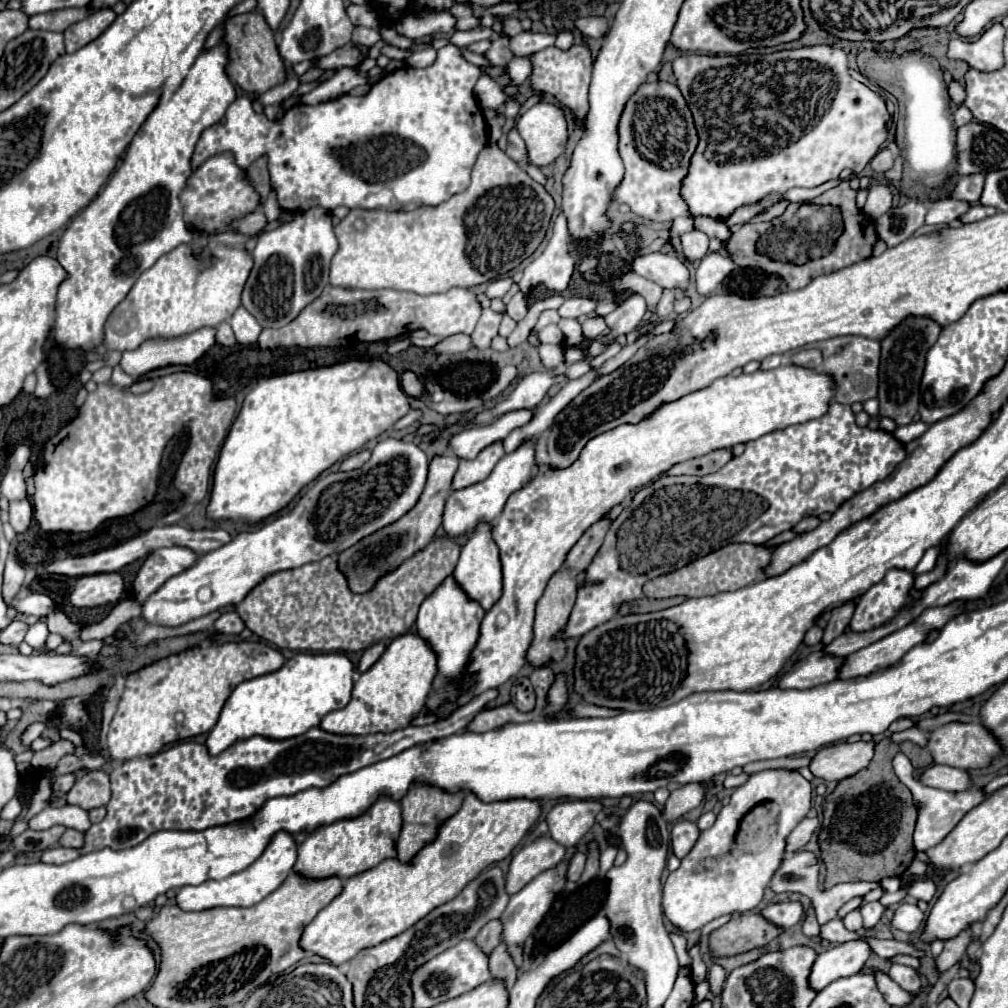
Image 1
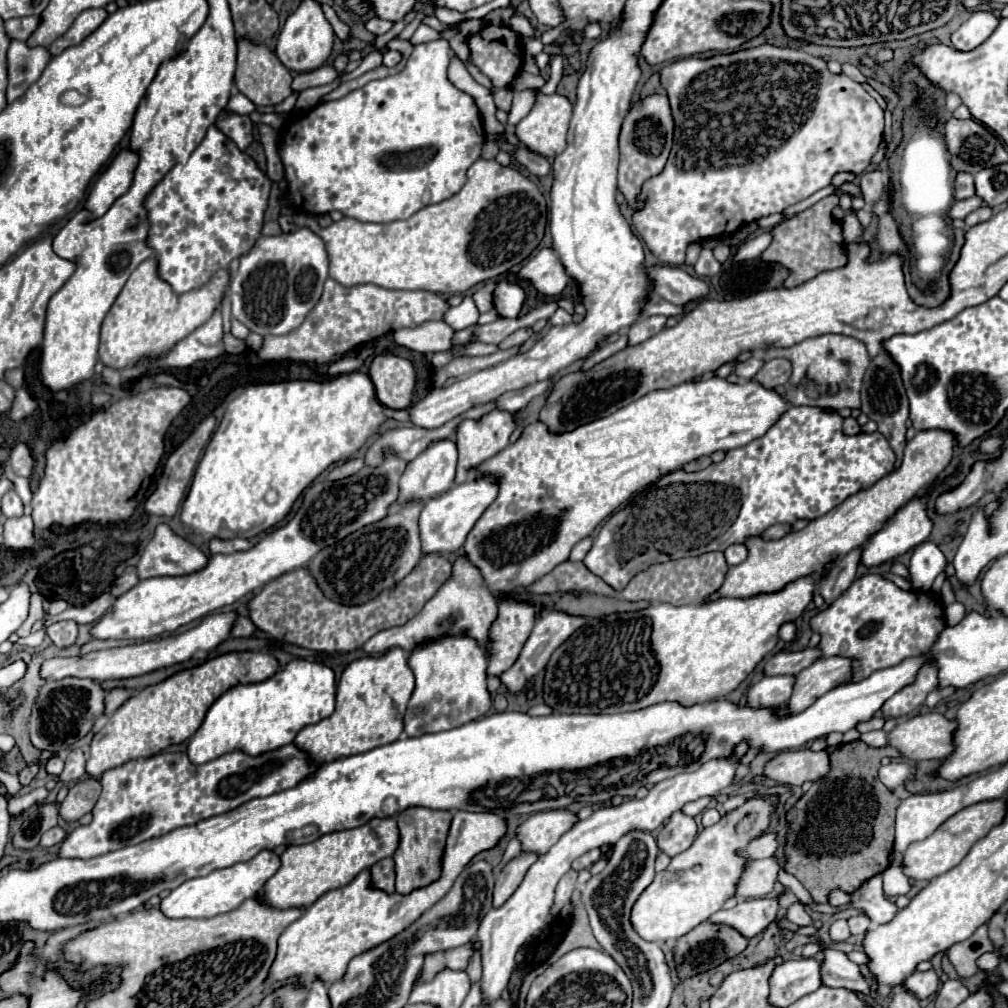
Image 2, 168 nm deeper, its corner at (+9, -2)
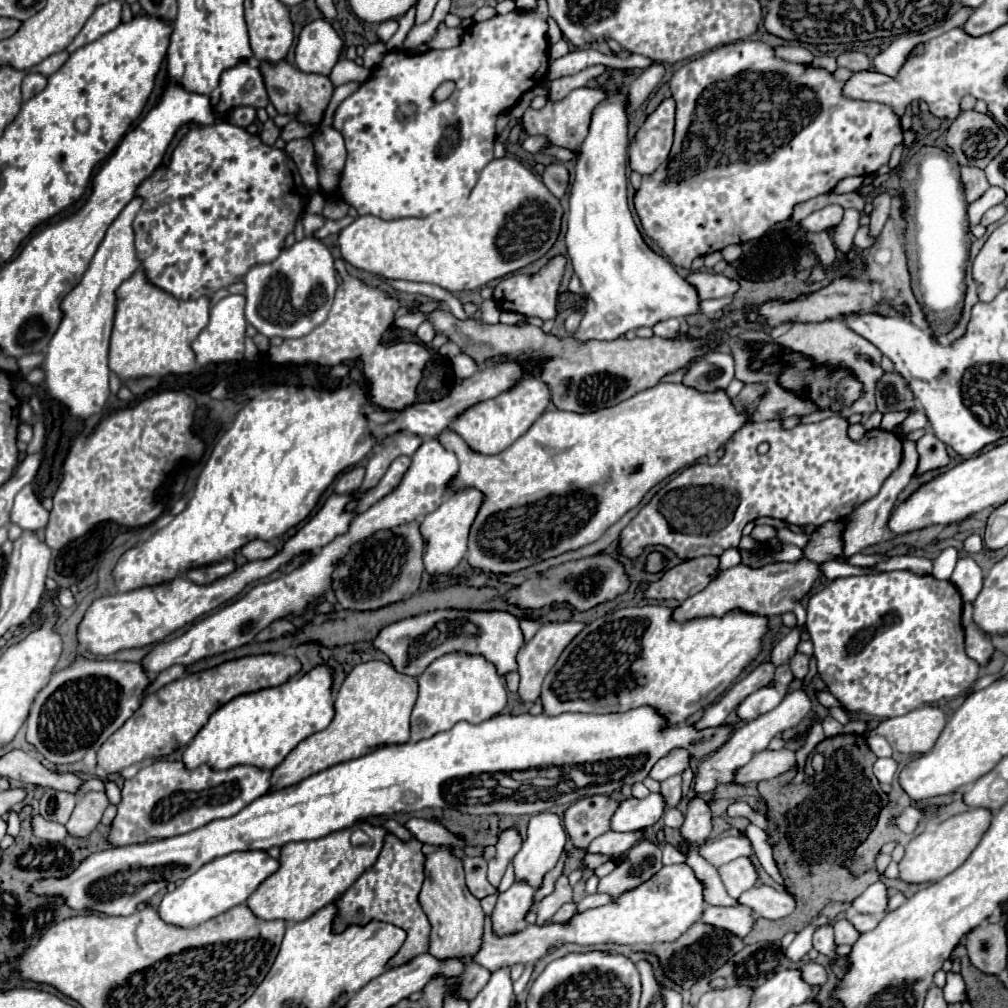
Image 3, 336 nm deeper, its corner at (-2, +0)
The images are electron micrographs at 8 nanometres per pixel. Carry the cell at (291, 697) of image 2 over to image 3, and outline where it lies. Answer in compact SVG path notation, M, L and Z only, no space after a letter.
M314 667L304 677L256 693L240 695L222 705L210 721L198 731L182 755L186 769L208 765L214 771L232 769L236 765L254 765L258 769L274 769L284 757L306 737L326 729L334 717L332 707L332 669Z

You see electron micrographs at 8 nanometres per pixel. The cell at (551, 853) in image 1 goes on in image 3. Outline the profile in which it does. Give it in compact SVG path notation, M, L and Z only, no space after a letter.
M514 883L508 891L498 895L498 903L490 915L494 935L510 935L522 931L526 915L534 905L534 889L528 883Z

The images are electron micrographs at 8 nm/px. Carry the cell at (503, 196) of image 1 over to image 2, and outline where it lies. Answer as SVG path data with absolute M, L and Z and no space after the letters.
M477 159L467 171L467 183L463 189L435 205L427 205L409 219L391 223L363 223L353 217L343 217L341 221L321 229L317 217L307 213L293 215L295 225L309 225L323 241L329 253L329 277L343 287L373 283L385 289L405 289L405 291L431 291L431 293L465 293L473 285L507 273L511 267L525 261L545 233L547 205L545 197L537 185L521 175L513 167L503 167L495 159Z

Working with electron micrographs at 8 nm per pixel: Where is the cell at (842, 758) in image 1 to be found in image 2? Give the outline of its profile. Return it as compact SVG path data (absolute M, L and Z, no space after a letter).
M799 749L799 751L785 751L775 755L767 767L765 775L777 783L789 783L789 785L803 785L805 781L819 781L823 779L831 769L829 751L811 751L811 749Z

